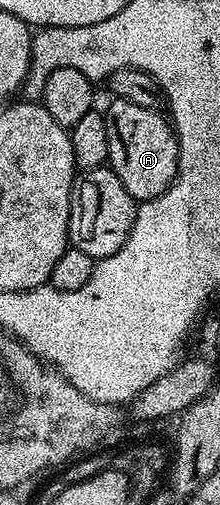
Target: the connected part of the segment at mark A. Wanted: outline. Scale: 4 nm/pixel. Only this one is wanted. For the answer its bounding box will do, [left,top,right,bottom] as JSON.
[104,99,180,202]

